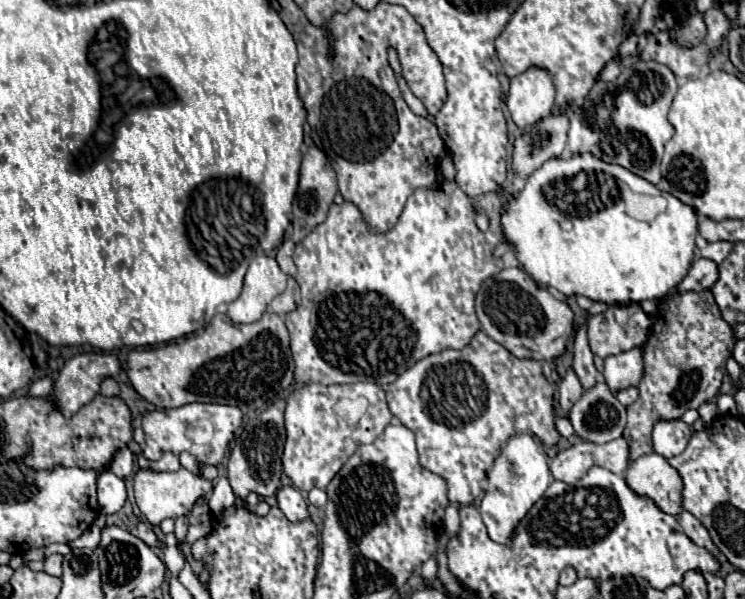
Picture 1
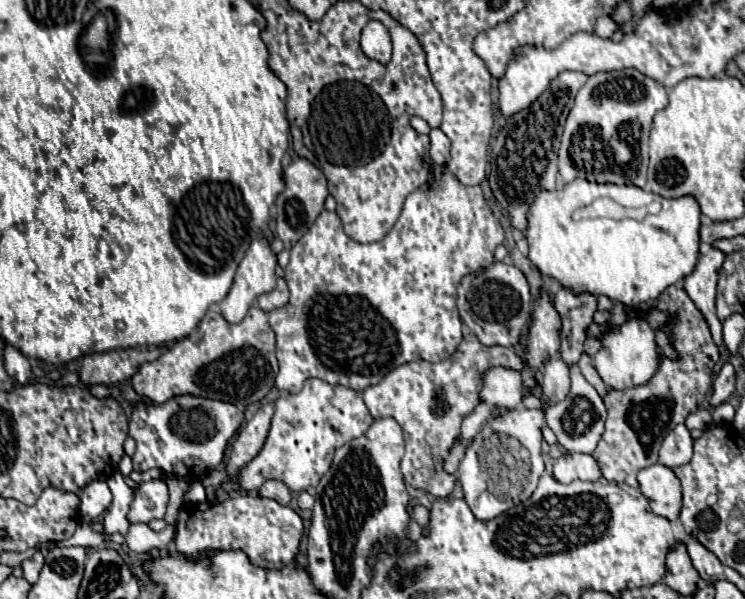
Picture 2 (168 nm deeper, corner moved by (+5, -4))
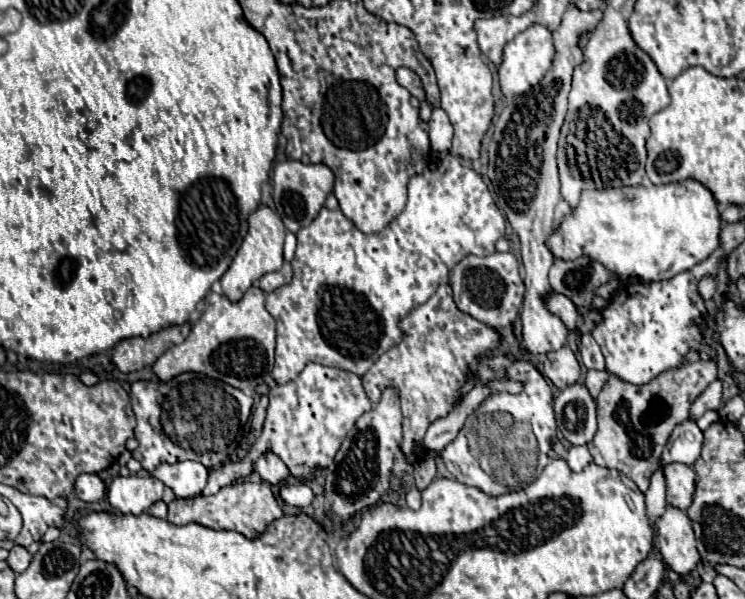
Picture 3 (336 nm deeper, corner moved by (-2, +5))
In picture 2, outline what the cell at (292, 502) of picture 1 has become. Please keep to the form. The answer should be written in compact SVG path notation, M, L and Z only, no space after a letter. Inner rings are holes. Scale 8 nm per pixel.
M270 479L270 481L264 481L258 489L258 493L262 497L268 497L268 499L274 499L278 501L280 505L288 505L288 501L292 499L290 495L290 489L282 483L282 481L276 481L276 479Z

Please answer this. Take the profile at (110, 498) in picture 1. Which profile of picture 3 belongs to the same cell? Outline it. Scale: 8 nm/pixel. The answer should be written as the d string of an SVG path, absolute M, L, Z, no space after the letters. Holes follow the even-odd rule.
M83 474L75 482L75 492L85 502L99 502L107 494L107 486L97 474Z

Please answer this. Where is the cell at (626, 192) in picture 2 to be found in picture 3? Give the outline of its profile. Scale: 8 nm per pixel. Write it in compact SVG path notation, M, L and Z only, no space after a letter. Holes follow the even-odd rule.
M683 180L653 190L641 188L641 194L635 194L631 202L621 200L621 194L623 188L585 190L579 204L563 216L559 228L547 238L551 254L561 260L589 256L619 280L659 282L691 270L719 248L717 202L701 182Z

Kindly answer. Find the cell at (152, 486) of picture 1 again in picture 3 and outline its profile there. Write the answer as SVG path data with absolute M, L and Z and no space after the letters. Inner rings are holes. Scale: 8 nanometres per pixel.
M117 476L113 480L113 484L109 486L109 490L107 490L107 498L109 498L111 506L115 510L119 510L121 514L139 516L139 514L147 512L151 504L155 504L155 502L161 500L163 488L165 488L165 484L161 480L157 480L157 478L153 478L153 476L127 476L127 478Z

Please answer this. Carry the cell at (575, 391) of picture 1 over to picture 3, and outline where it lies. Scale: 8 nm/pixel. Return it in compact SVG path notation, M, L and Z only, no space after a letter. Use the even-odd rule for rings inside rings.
M563 346L561 350L547 354L543 376L547 376L559 390L565 390L575 384L579 380L579 372L581 368L571 348Z

